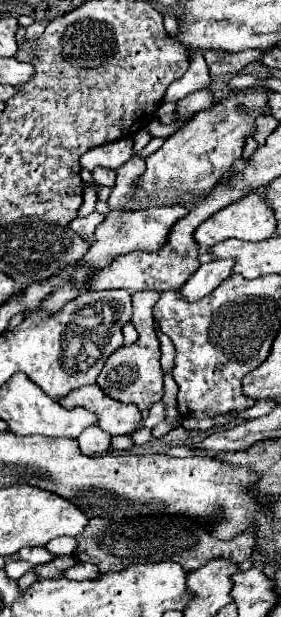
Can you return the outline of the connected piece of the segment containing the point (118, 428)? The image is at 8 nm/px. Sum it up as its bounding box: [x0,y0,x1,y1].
[60,384,142,436]

